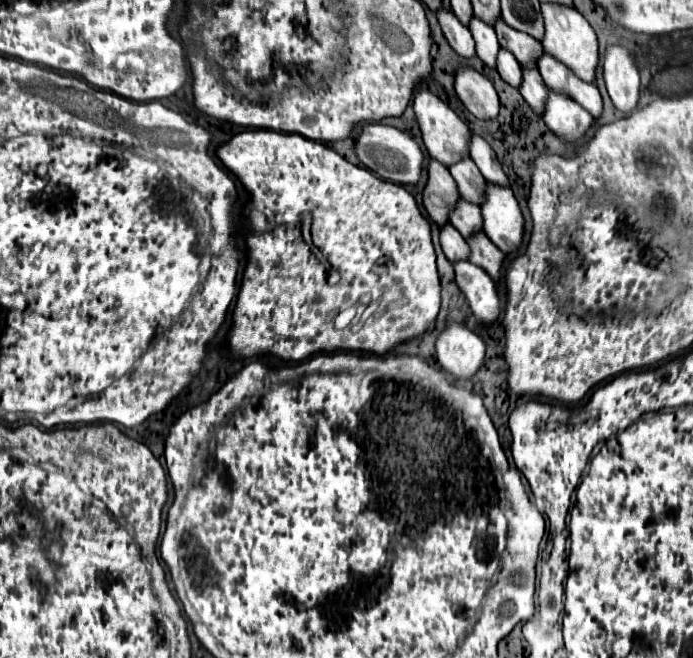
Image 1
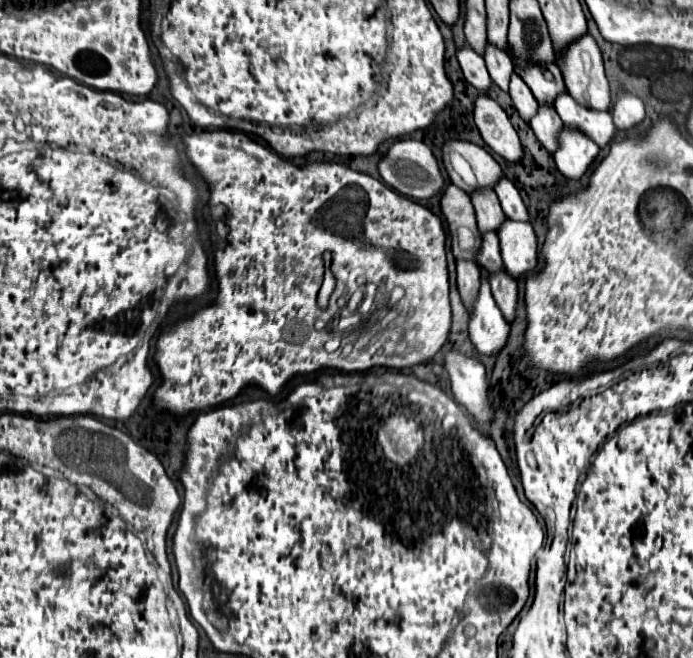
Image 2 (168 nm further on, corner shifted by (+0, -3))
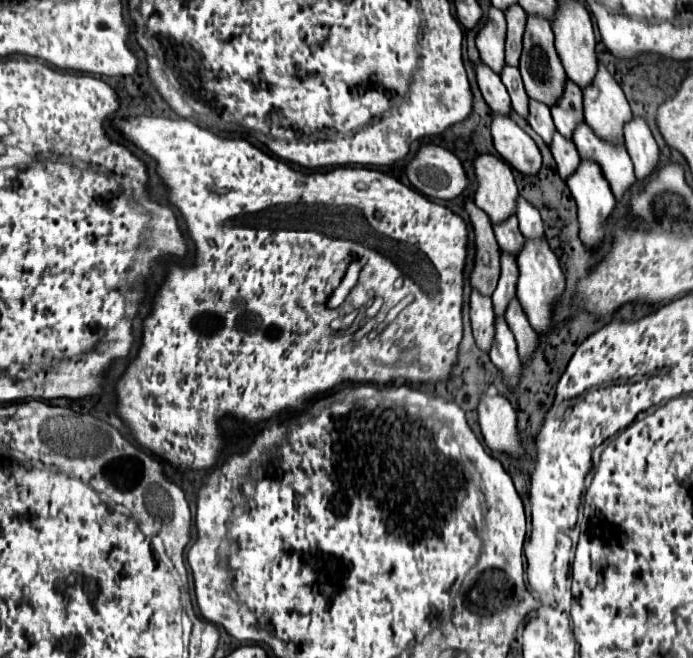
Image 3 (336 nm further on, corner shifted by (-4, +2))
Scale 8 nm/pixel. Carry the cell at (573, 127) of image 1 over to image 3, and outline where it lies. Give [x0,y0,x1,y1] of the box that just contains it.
[567,160,615,246]

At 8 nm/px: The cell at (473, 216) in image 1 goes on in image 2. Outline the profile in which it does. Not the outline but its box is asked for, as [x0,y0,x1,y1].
[479,233,503,269]

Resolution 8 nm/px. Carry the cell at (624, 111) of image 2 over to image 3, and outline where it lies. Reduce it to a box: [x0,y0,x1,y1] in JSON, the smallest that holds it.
[623,116,659,180]

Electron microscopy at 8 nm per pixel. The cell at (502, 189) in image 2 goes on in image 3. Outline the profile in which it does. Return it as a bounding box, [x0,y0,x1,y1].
[515,196,543,236]

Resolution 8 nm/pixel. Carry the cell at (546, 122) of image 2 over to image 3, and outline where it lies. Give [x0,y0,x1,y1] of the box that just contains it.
[549,130,581,180]

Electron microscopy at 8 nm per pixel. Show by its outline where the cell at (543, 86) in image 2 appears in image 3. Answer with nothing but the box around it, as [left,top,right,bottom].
[551,80,583,136]

